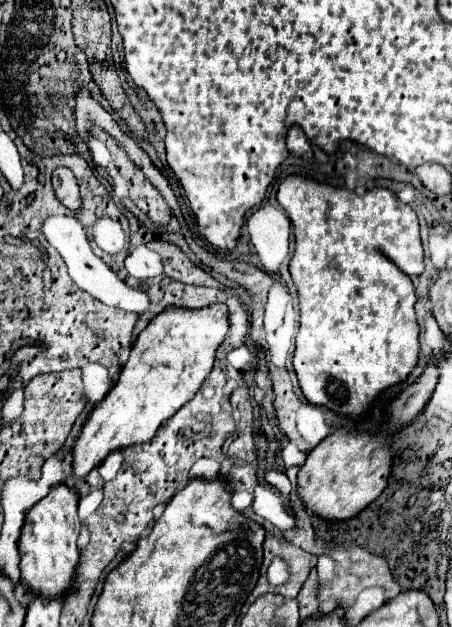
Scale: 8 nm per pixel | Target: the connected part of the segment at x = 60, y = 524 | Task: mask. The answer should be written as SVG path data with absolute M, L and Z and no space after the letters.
M57 484L49 490L45 498L41 498L33 508L27 512L21 538L19 538L19 552L21 552L21 582L35 590L39 596L55 598L63 592L69 592L75 578L75 568L79 564L79 550L77 550L77 536L81 530L81 520L77 516L77 492L67 484Z

